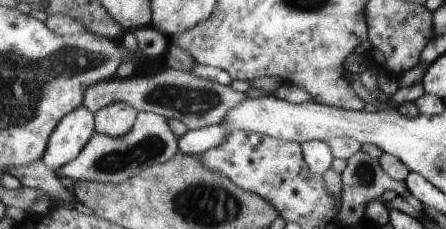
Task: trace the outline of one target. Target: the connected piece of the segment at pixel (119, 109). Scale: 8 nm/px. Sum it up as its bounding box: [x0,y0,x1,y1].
[96,102,139,138]

